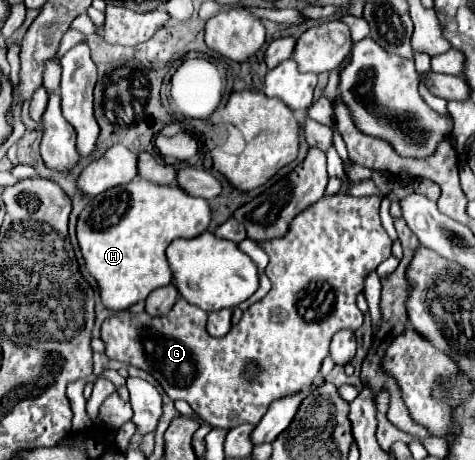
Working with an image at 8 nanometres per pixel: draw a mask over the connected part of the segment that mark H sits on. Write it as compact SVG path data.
M136 178L98 194L82 210L76 226L86 270L96 278L106 308L126 310L148 294L172 282L166 248L176 238L194 238L208 230L212 210L208 200L186 194L178 184L160 186Z

